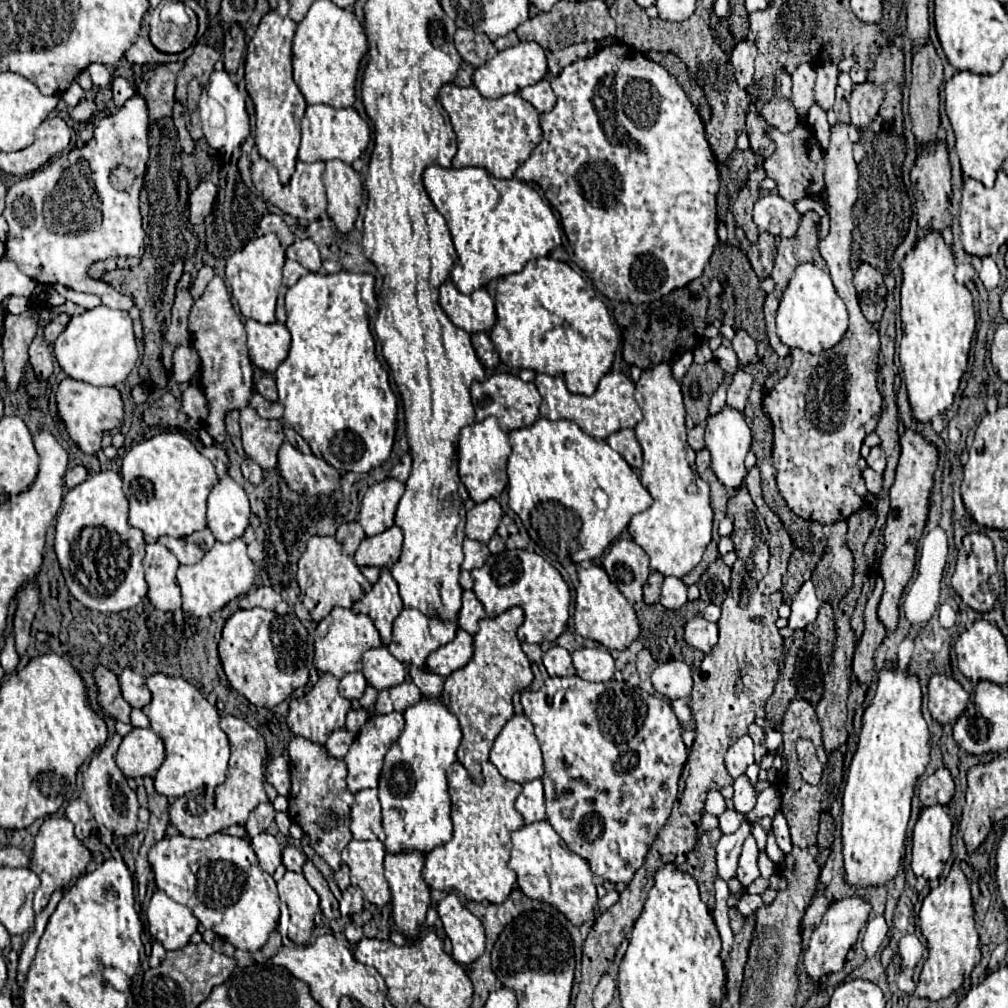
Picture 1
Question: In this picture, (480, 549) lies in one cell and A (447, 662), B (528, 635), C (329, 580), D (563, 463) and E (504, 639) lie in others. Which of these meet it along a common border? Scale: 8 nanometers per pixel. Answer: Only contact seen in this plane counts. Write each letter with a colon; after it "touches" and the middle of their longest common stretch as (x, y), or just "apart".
A: apart
B: touches (482, 565)
C: apart
D: apart
E: apart

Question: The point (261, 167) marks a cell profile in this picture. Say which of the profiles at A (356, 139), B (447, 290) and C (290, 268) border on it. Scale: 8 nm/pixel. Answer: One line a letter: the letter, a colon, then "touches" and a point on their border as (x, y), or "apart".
A: touches (311, 162)
B: apart
C: apart

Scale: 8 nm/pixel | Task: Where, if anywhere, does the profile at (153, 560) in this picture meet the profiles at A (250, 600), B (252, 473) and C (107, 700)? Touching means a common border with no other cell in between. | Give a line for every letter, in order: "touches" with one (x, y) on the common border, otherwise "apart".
A: apart
B: apart
C: apart

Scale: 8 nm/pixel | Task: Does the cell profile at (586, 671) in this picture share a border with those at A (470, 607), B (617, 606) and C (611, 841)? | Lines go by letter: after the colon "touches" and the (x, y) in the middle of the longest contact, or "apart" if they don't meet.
A: apart
B: touches (601, 645)
C: touches (592, 681)

